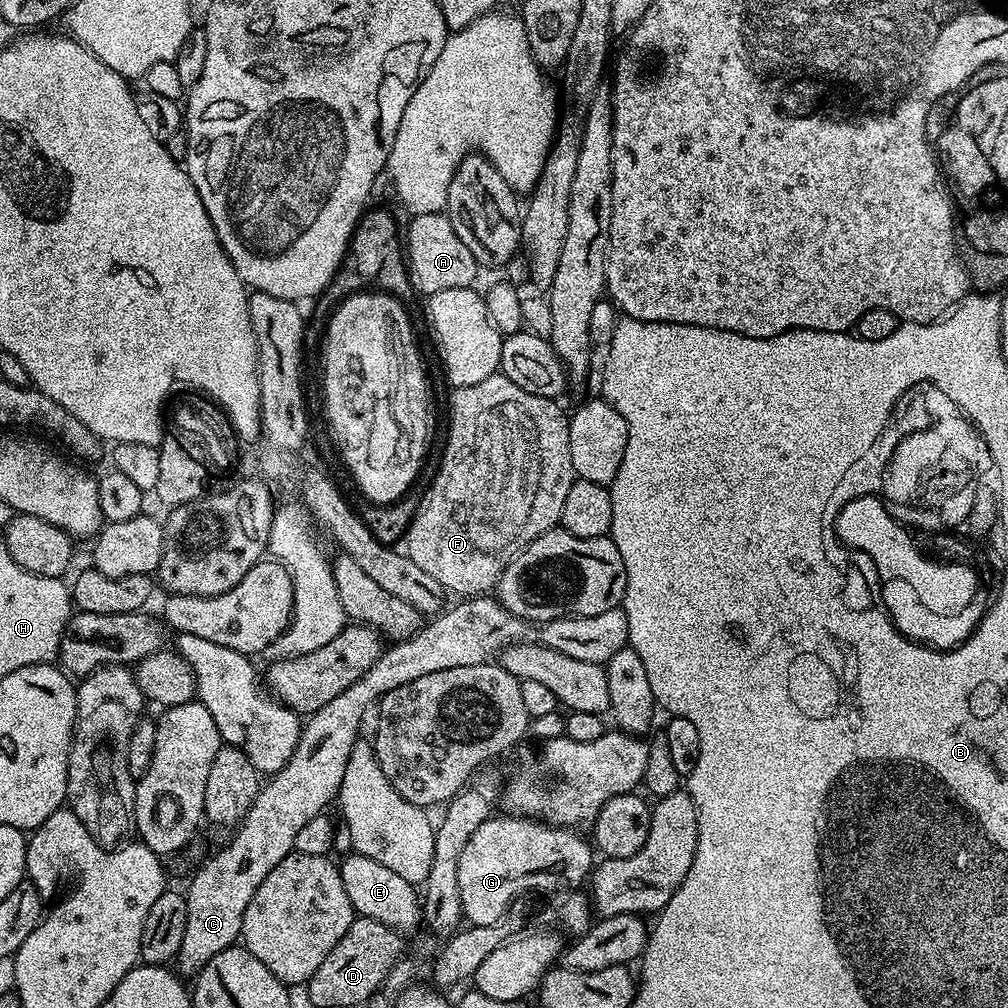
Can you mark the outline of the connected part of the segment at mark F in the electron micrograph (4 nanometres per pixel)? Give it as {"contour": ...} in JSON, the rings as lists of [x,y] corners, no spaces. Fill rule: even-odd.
{"contour":[[[503,374],[482,378],[482,382],[474,382],[474,386],[452,388],[450,394],[452,394],[452,409],[448,412],[448,441],[444,444],[444,457],[440,460],[440,469],[437,470],[432,485],[428,489],[426,487],[423,489],[420,509],[414,514],[403,543],[408,544],[406,555],[422,570],[426,570],[430,578],[435,578],[449,593],[457,592],[460,595],[457,597],[471,598],[491,593],[495,589],[513,549],[526,547],[534,538],[560,524],[562,506],[566,506],[566,494],[570,494],[570,486],[574,479],[570,462],[569,417],[566,412],[564,416],[563,410],[556,405],[557,401],[553,397],[530,394],[522,390],[522,386],[514,386],[514,382],[510,382],[510,378],[506,378]]]}

